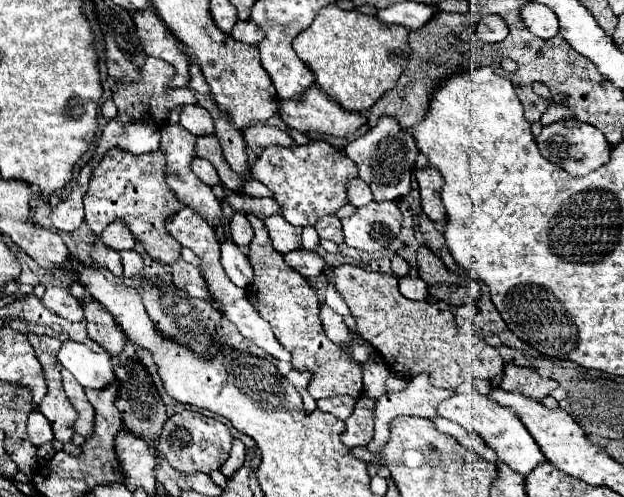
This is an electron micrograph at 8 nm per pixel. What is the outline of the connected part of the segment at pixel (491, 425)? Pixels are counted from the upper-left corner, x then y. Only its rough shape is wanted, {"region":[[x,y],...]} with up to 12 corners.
{"region":[[480,393],[452,395],[438,415],[480,435],[528,475],[546,461],[510,409]]}

